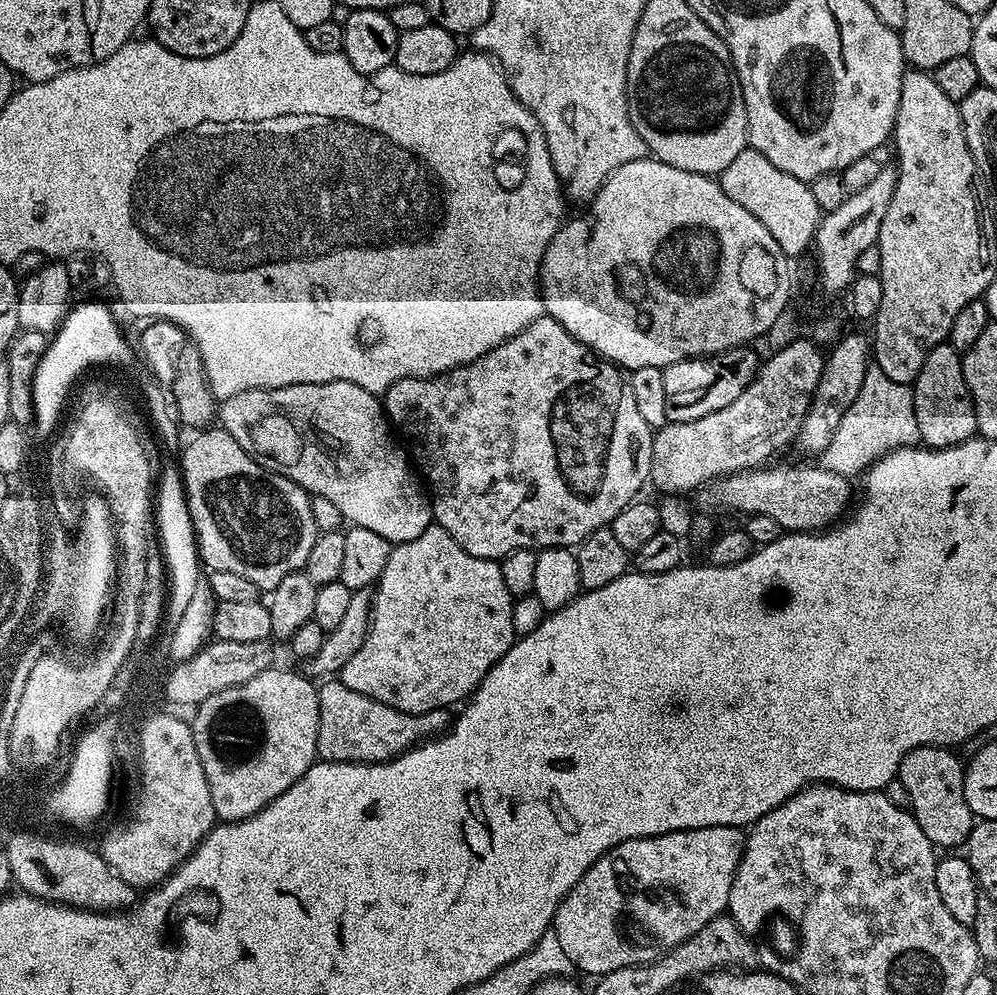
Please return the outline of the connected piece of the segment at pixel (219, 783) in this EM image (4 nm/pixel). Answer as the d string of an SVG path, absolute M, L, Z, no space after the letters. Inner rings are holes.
M273 666L251 678L248 682L242 682L238 686L230 686L229 689L222 690L221 693L216 693L212 697L206 698L195 709L196 717L191 717L190 720L192 733L194 734L194 746L198 750L198 758L202 762L202 770L206 774L206 782L210 786L210 802L214 802L214 810L221 821L245 820L254 814L258 814L258 810L262 810L267 804L274 802L274 798L278 798L283 792L290 790L290 786L294 786L294 782L298 782L298 778L302 778L306 774L306 770L310 770L310 766L317 763L318 688L315 683L311 684L310 681L312 680L307 675L304 676L299 676L296 672L287 672L286 669L280 668L280 666Z

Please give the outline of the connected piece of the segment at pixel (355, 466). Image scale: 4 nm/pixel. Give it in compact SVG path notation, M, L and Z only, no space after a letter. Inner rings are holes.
M335 380L325 384L295 384L285 388L259 388L258 390L248 390L231 395L230 398L221 401L218 406L218 420L224 431L234 438L238 446L253 456L263 468L286 477L287 480L294 482L312 496L321 496L327 498L329 502L334 502L334 506L338 506L338 510L349 525L366 526L366 530L374 530L374 534L382 534L382 538L397 545L402 542L410 542L410 538L418 538L418 534L422 534L422 530L426 530L433 523L434 517L429 493L422 487L405 449L398 443L397 437L394 435L393 425L384 411L381 397L375 392L362 390L362 386L345 380Z

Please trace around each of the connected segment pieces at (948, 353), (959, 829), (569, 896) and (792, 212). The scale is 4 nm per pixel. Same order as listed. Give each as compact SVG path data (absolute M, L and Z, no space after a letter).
M945 342L930 350L918 378L910 387L914 398L914 418L920 435L919 443L923 447L949 448L977 435L972 395L964 377L964 361L961 353L951 344Z
M924 744L910 750L900 759L898 784L908 795L907 807L912 817L922 826L922 834L940 850L956 850L967 845L968 835L972 833L974 817L970 806L966 806L964 793L965 761L955 756L953 749L938 744Z
M730 826L687 828L681 832L627 840L598 858L562 898L552 919L551 931L556 933L562 950L566 950L566 958L570 958L573 969L581 968L592 978L599 978L614 970L635 968L698 934L706 922L728 907L730 886L744 852L745 839L741 829Z
M747 147L726 166L726 170L718 173L722 190L738 206L750 210L770 234L774 234L774 242L782 246L784 255L789 258L800 256L813 247L816 239L816 229L820 227L822 213L818 202L814 202L811 187L805 181L794 178L794 174L782 174L778 166L774 166L758 150Z

